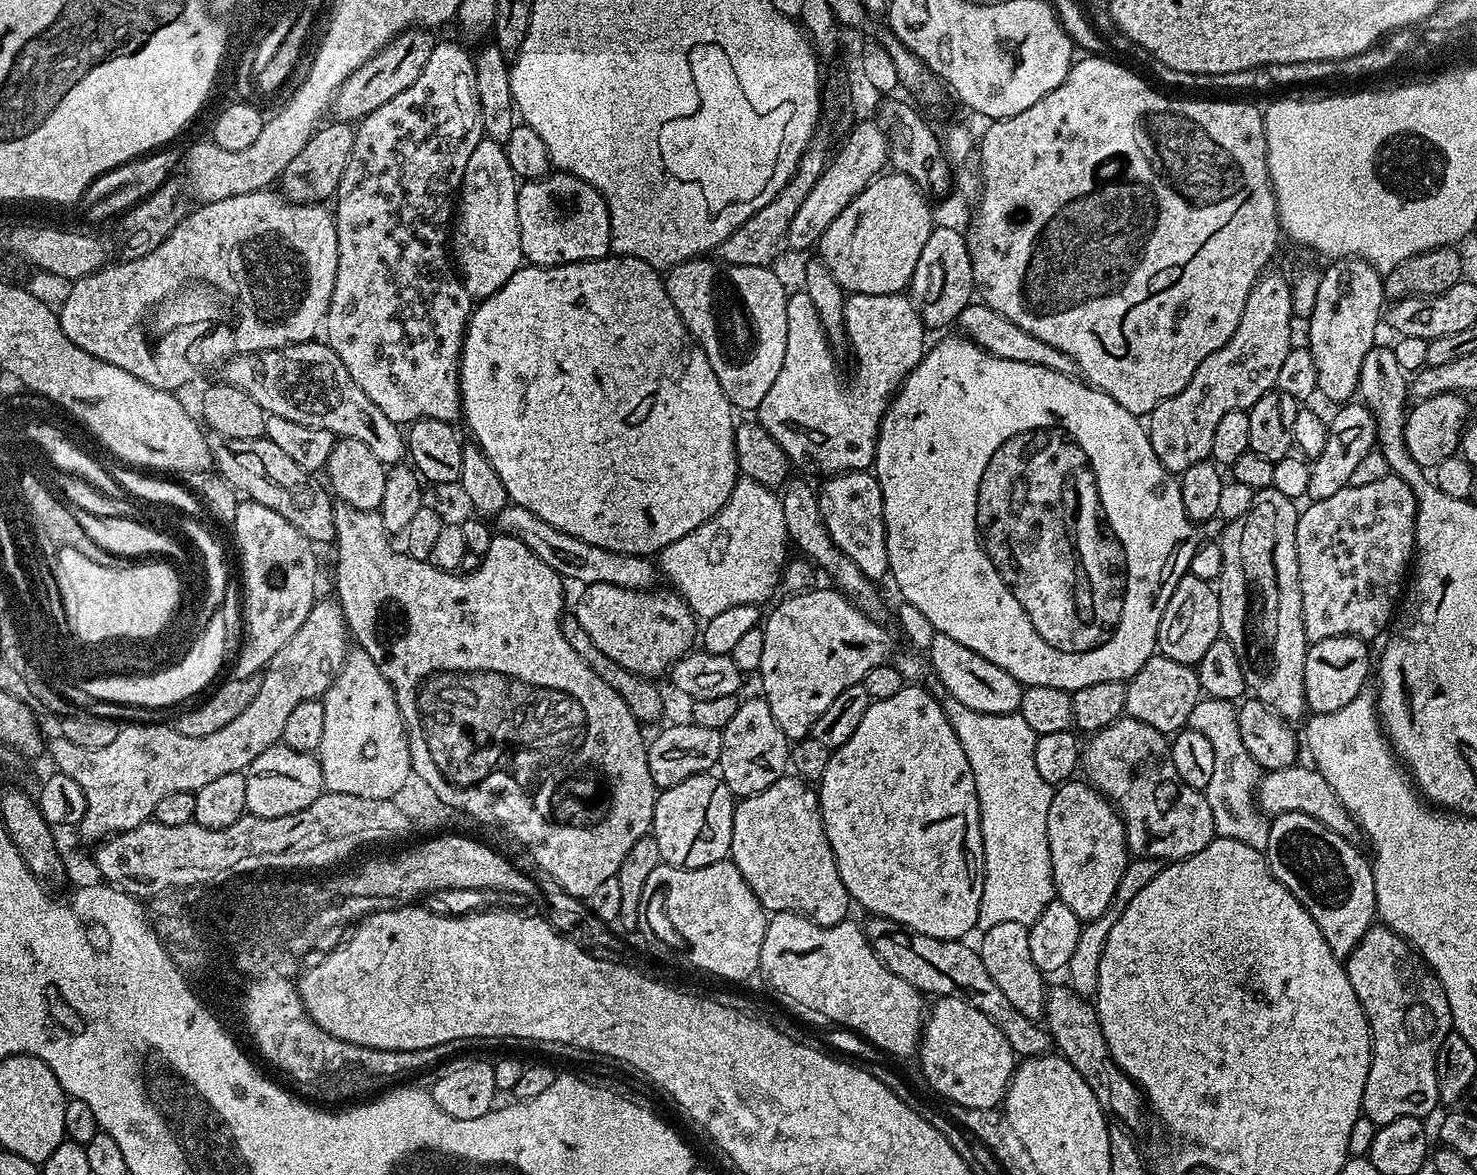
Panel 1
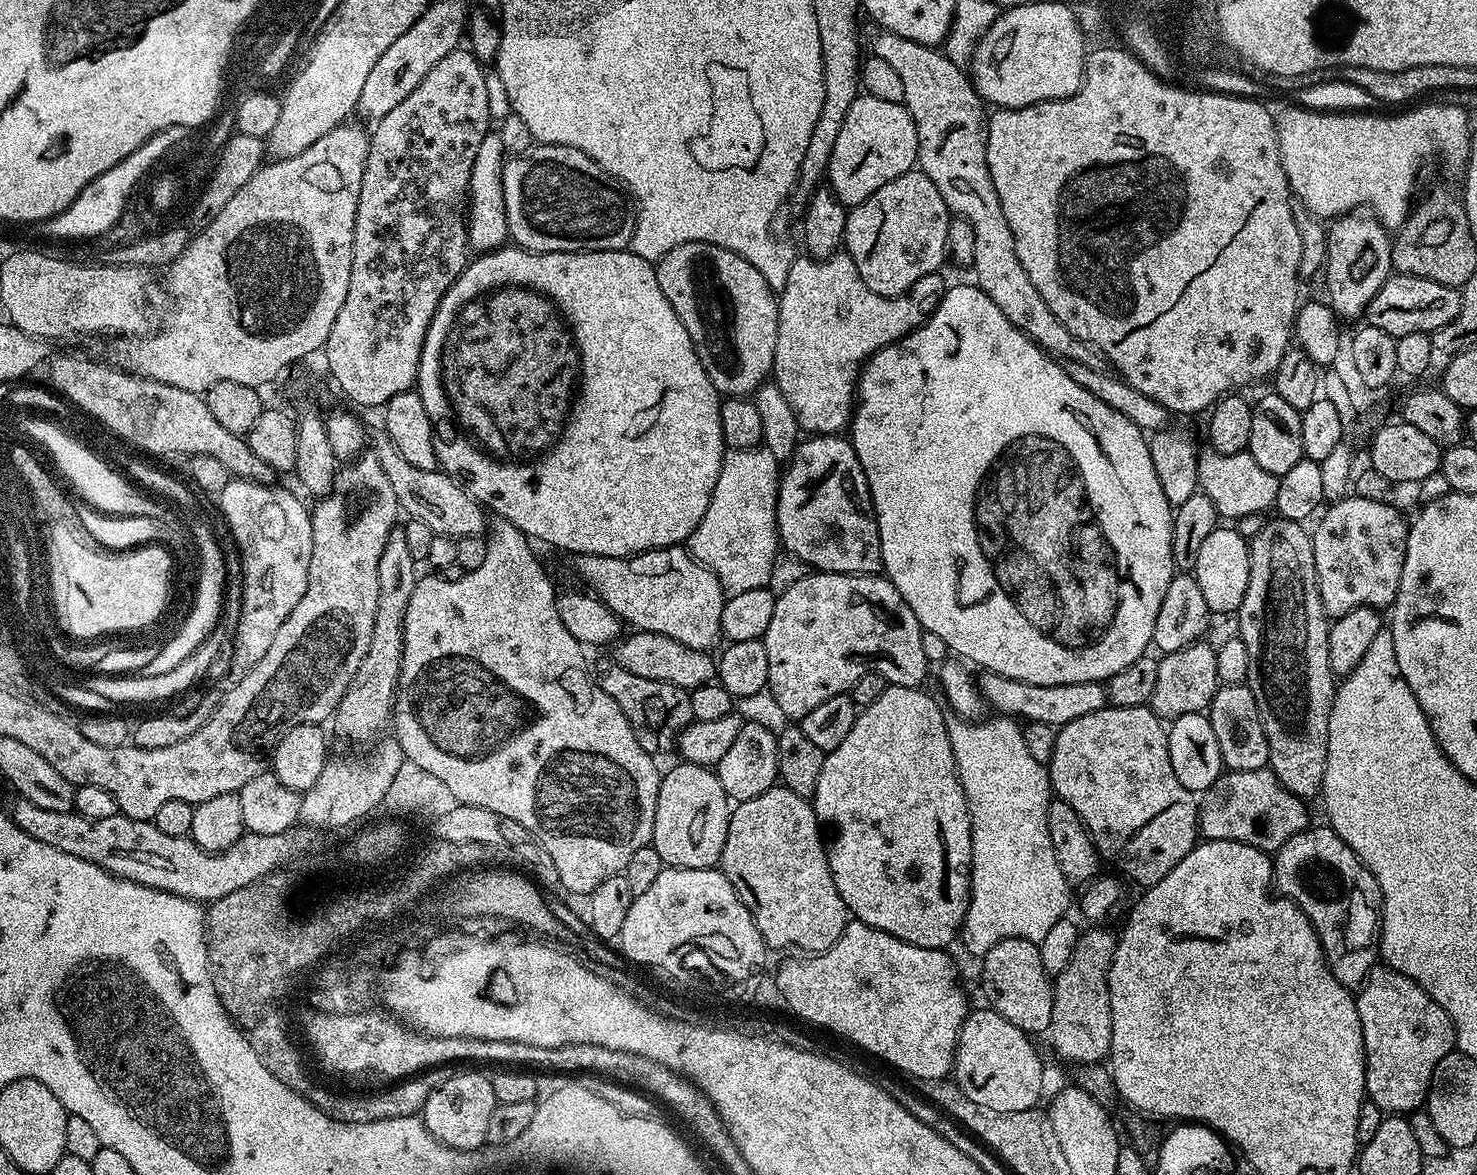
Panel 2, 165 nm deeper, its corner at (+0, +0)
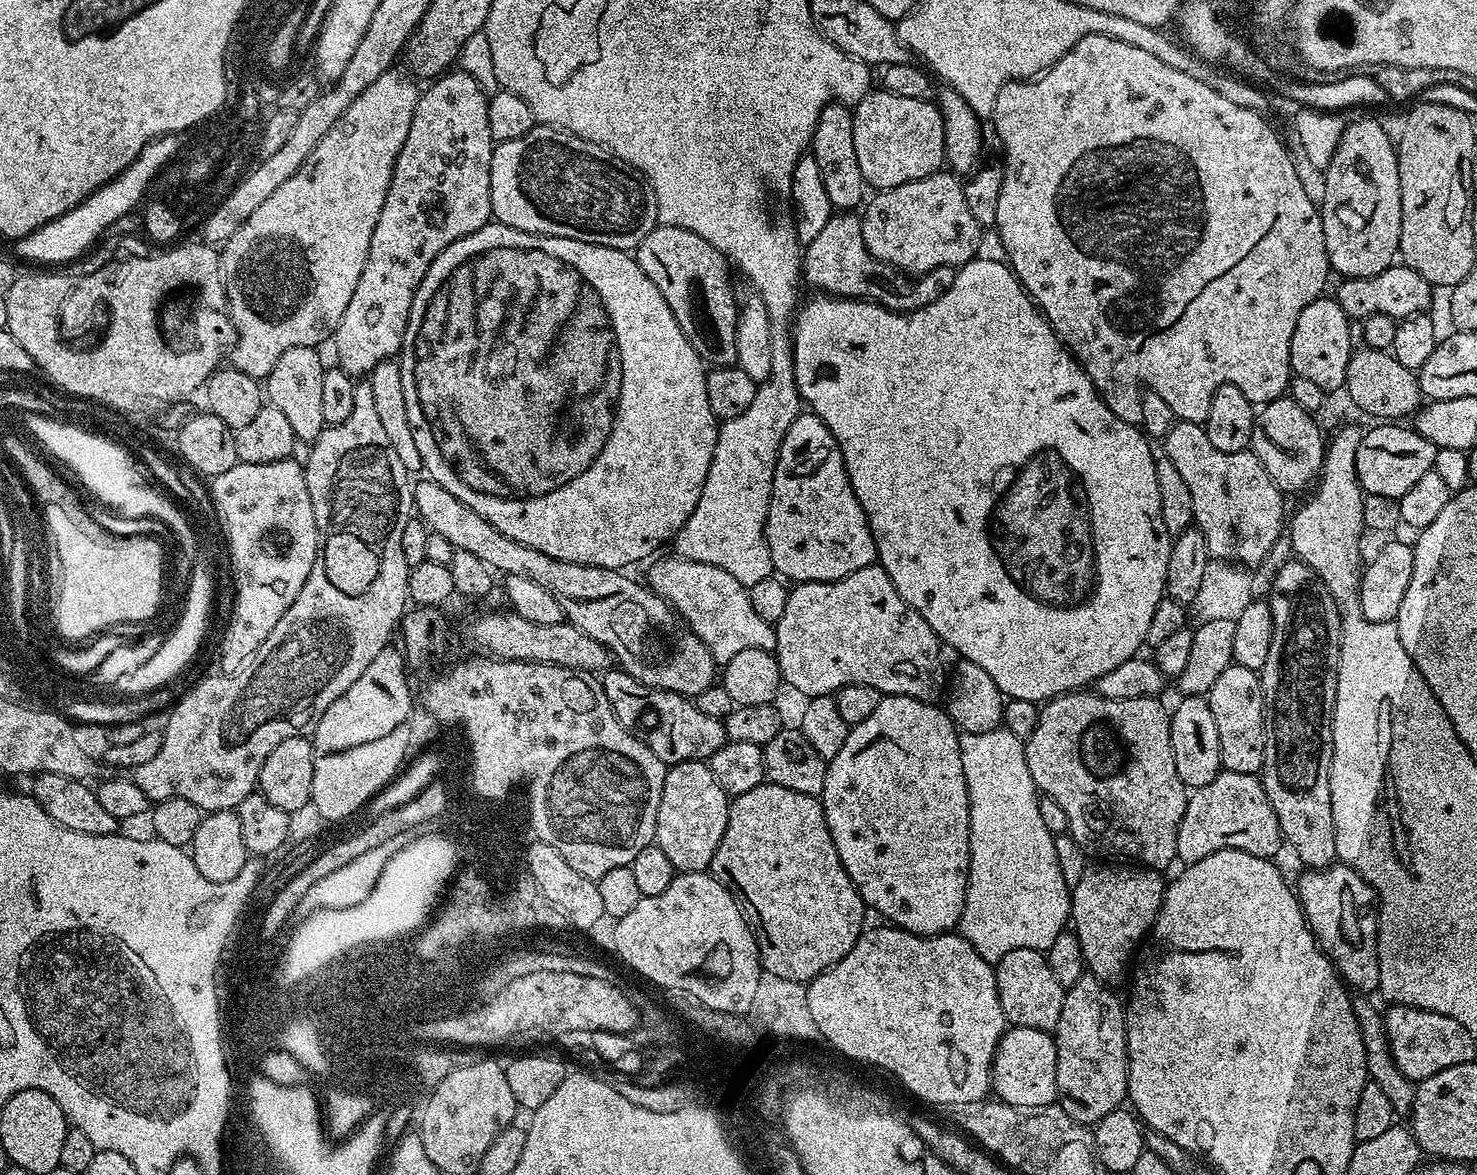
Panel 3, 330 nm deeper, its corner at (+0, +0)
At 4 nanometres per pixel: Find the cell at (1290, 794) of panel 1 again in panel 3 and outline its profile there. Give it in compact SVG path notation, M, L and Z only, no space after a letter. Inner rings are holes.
M1221 770L1219 774L1214 778L1214 782L1210 782L1206 786L1195 789L1188 797L1188 805L1184 811L1184 817L1180 823L1180 829L1178 830L1178 850L1176 851L1179 863L1187 866L1198 862L1202 858L1206 858L1210 854L1214 854L1218 850L1246 850L1246 854L1254 854L1258 858L1272 858L1275 857L1275 852L1279 850L1281 844L1282 848L1282 837L1280 834L1280 827L1278 826L1278 818L1274 814L1274 806L1270 806L1270 798L1266 798L1266 790L1262 783L1259 775L1251 776L1250 774L1238 774L1237 772L1225 772Z

